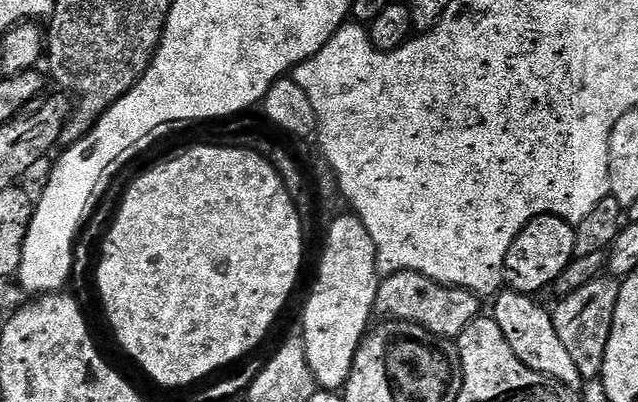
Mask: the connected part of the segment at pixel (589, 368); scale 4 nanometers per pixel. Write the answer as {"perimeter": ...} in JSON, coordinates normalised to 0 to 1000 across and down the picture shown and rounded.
{"perimeter":[[[956,684],[929,694],[929,704],[917,704],[917,714],[911,714],[904,724],[898,724],[892,736],[881,741],[875,751],[878,759],[868,761],[864,781],[879,856],[892,873],[892,886],[898,891],[898,905],[904,910],[904,923],[911,923],[915,950],[926,953],[931,938],[934,945],[945,935],[948,863],[955,863],[955,833],[961,823],[961,784],[967,774],[970,711],[972,701]]]}

